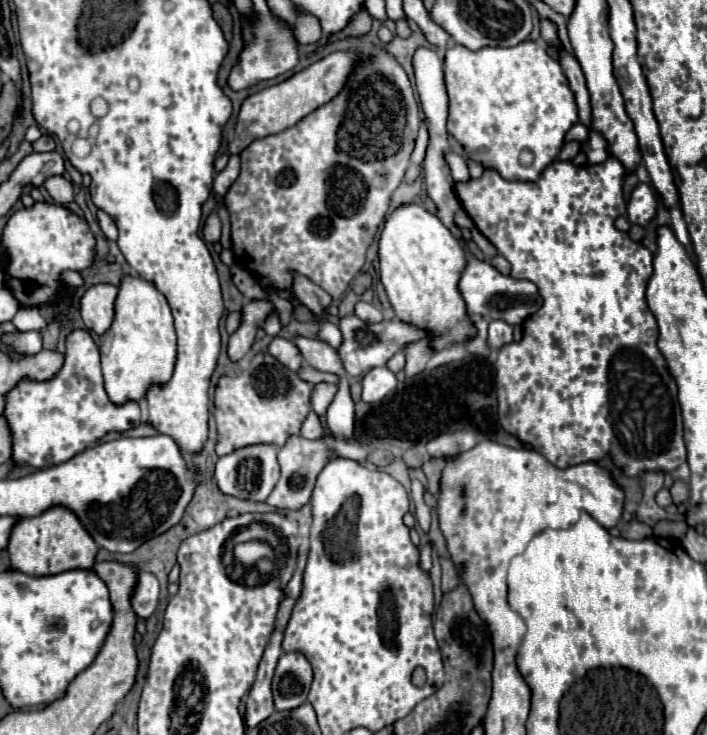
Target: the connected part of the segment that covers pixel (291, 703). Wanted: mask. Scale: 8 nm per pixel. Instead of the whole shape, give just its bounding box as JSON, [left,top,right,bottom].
[272,653,312,711]

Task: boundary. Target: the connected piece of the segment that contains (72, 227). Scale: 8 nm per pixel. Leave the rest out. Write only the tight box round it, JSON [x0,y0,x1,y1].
[4,203,94,307]

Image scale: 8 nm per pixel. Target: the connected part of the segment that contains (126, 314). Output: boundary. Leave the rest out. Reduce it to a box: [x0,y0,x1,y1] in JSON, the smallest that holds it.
[98,275,176,403]

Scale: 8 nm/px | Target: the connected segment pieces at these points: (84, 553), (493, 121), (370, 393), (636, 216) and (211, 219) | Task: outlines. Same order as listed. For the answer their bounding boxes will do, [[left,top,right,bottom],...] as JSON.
[[10,507,96,577],[444,39,578,181],[362,367,396,401],[628,183,658,227],[202,209,222,241]]

